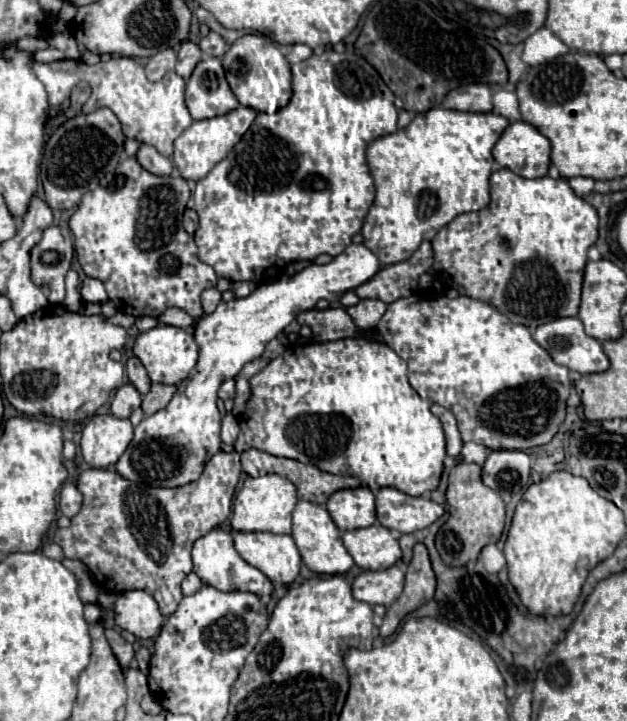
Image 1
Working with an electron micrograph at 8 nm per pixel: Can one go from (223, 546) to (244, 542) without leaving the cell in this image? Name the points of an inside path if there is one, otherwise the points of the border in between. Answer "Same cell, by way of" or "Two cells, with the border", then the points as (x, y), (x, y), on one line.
Two cells, with the border (231, 531), (234, 547), (238, 555), (246, 563), (253, 565), (256, 569), (260, 569), (274, 584)

